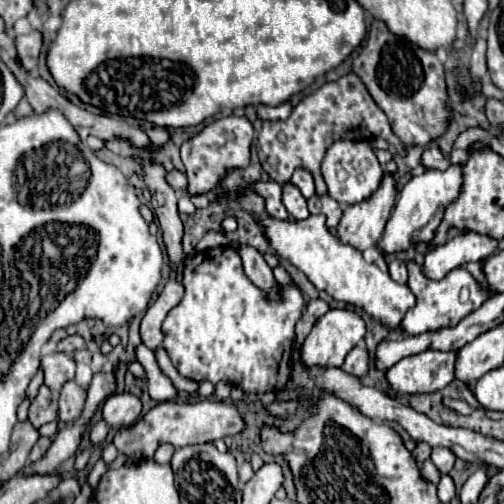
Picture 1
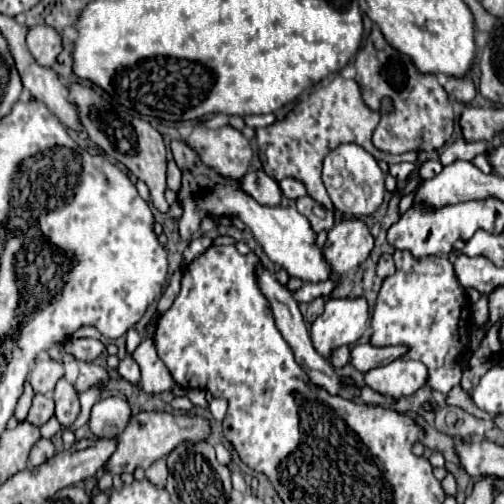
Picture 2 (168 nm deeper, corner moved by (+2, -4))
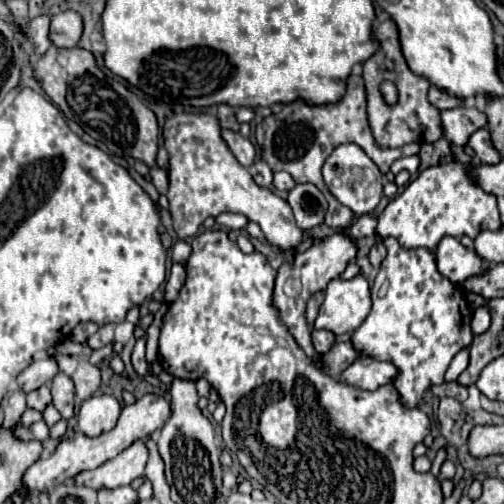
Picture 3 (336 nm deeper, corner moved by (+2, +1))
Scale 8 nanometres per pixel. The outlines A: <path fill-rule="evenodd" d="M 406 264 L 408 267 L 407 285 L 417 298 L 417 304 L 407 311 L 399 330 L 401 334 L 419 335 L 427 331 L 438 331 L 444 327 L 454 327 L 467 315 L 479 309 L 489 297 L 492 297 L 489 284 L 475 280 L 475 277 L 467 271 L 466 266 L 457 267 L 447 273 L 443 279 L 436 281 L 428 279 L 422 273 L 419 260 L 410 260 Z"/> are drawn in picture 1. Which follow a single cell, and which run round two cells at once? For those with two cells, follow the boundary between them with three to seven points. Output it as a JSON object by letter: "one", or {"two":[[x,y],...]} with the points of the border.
{"A":"one"}

